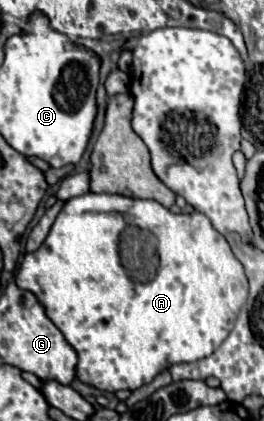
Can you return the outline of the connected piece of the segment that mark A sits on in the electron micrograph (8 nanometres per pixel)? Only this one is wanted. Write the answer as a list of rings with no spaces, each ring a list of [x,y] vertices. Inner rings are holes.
[[[92,191],[66,201],[40,249],[24,255],[16,271],[16,285],[38,297],[64,339],[76,349],[76,377],[112,393],[120,389],[134,391],[170,365],[212,355],[232,331],[236,313],[248,297],[244,267],[232,255],[226,239],[212,229],[208,217],[198,211],[174,215],[156,201]]]

